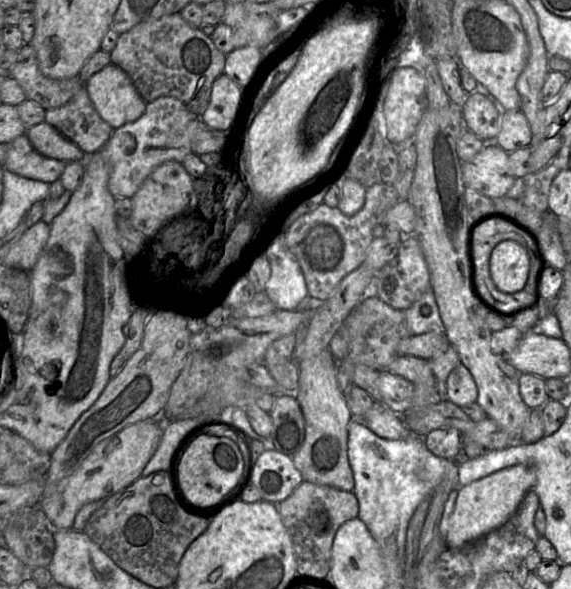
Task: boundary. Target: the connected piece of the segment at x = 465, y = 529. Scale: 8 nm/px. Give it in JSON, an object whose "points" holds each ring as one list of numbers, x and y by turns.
{"points":[[523,463,460,486,444,538,447,547,458,547,474,541,502,525,516,511,525,493,534,487,536,480,535,466,531,463]]}

